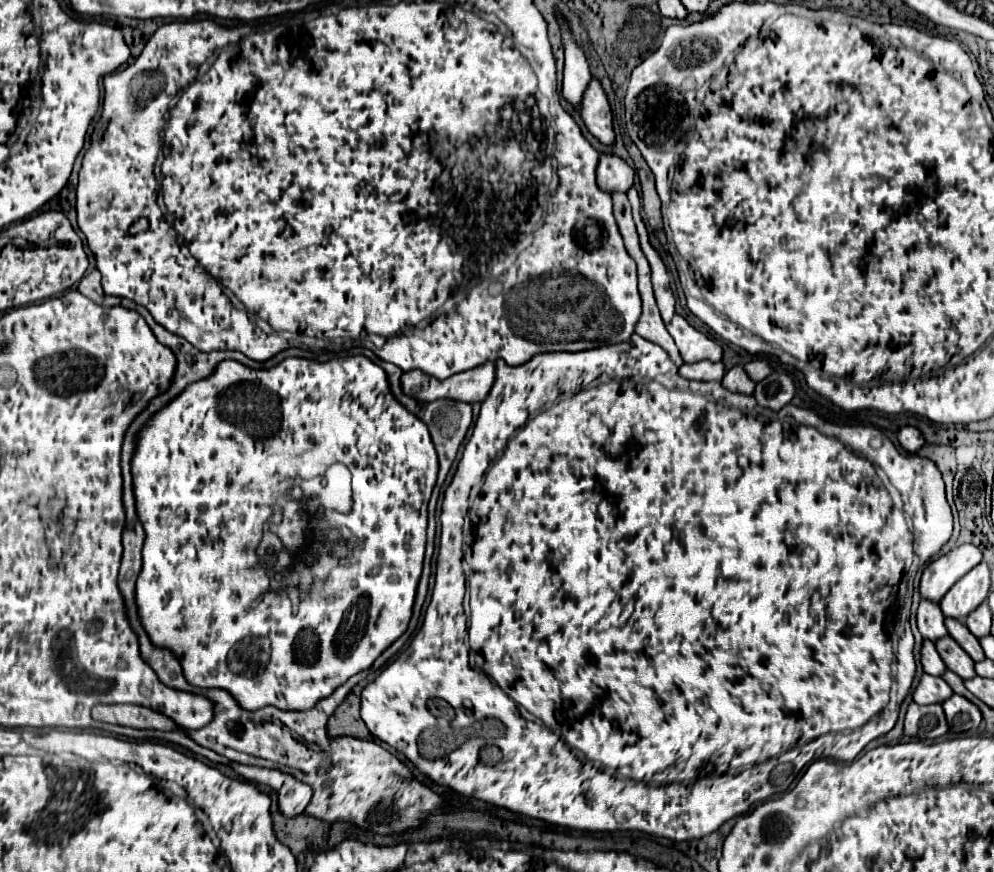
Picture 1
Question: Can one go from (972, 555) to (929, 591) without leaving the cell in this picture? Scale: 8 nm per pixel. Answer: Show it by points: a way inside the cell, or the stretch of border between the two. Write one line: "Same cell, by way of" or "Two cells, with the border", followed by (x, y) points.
Same cell, by way of (949, 573)

